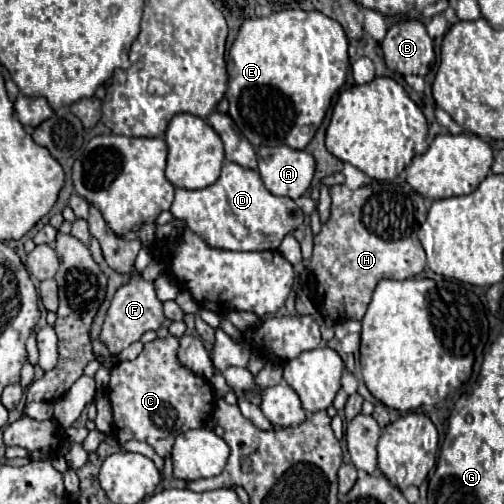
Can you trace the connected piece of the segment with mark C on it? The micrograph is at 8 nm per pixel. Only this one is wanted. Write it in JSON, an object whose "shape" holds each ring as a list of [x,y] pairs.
{"shape":[[[154,339],[128,363],[116,363],[110,371],[108,397],[114,413],[114,435],[120,443],[138,439],[148,443],[160,457],[168,457],[174,439],[196,427],[204,427],[214,411],[214,393],[206,379],[182,367],[176,357],[178,339]]]}

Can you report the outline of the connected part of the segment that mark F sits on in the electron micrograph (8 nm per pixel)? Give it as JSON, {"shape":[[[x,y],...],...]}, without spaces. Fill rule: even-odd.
{"shape":[[[134,273],[126,285],[122,285],[116,295],[114,301],[108,309],[104,327],[102,327],[102,343],[110,349],[112,355],[118,355],[122,349],[126,349],[130,343],[140,341],[140,337],[146,331],[156,331],[160,329],[160,325],[164,323],[164,313],[162,313],[162,303],[156,299],[156,289],[150,281],[144,281],[138,273]]]}

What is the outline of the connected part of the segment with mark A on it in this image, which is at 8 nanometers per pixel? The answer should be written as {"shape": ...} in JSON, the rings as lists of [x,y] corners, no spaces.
{"shape":[[[286,145],[260,147],[258,171],[272,195],[298,199],[312,183],[316,159],[308,151],[298,151]]]}

